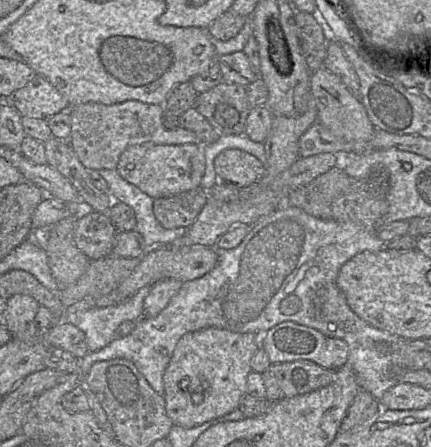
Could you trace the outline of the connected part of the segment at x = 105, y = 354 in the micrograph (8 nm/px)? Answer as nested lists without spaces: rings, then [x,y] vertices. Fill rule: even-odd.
[[[282,203],[272,213],[253,223],[238,246],[229,250],[218,250],[215,267],[202,277],[183,282],[179,291],[156,317],[143,317],[144,299],[151,287],[139,289],[134,295],[118,304],[103,308],[93,307],[73,313],[68,321],[84,333],[89,350],[79,360],[78,373],[83,377],[83,384],[84,377],[95,362],[125,358],[135,364],[158,394],[163,395],[165,369],[177,342],[184,334],[216,327],[260,336],[277,324],[290,321],[315,328],[328,337],[344,340],[349,349],[347,365],[354,371],[358,386],[380,402],[384,393],[400,383],[402,374],[409,371],[395,369],[391,361],[391,344],[407,338],[380,330],[362,320],[349,307],[345,295],[336,284],[341,267],[353,256],[362,251],[376,252],[385,248],[385,242],[377,236],[375,227],[376,225],[320,219],[300,208]],[[126,320],[136,321],[134,329],[126,336],[117,337],[117,328]]]

